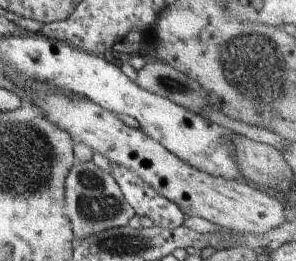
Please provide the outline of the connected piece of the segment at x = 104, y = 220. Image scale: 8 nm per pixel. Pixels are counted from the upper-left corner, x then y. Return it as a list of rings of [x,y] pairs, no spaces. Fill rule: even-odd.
[[[92,160],[76,163],[71,167],[64,183],[64,206],[67,217],[72,221],[75,243],[105,229],[128,226],[128,221],[135,215],[132,206],[123,198],[116,179],[96,166]]]

